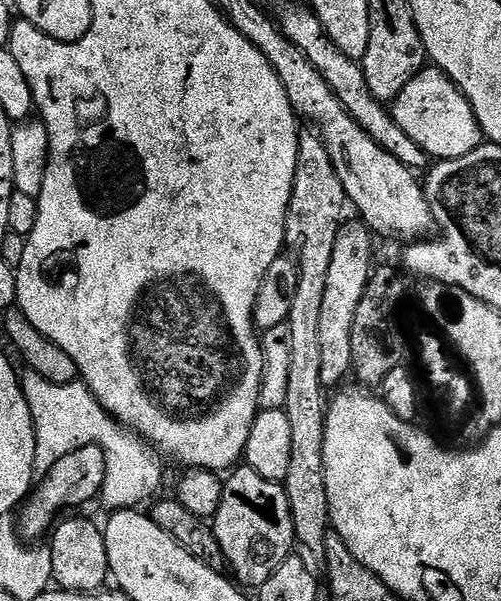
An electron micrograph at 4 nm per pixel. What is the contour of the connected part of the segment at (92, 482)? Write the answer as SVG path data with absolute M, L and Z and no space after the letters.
M85 445L61 457L61 461L57 461L57 465L53 465L53 469L49 469L49 473L38 480L33 494L22 508L22 511L24 510L22 538L27 541L42 540L42 535L46 536L56 526L60 518L59 511L79 507L82 503L89 502L90 499L98 500L106 479L107 455L97 445Z

